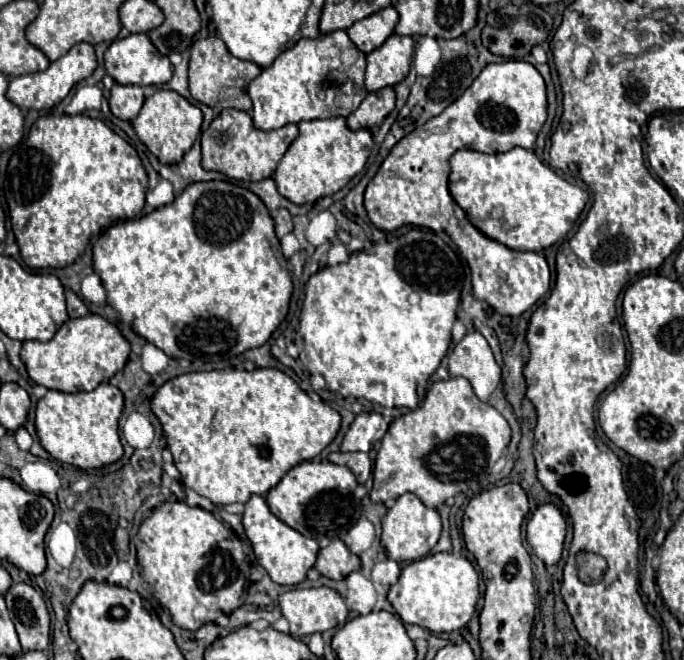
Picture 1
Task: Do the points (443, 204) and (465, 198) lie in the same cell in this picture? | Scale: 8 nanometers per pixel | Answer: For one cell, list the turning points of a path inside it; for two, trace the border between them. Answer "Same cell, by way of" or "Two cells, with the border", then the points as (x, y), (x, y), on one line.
Two cells, with the border (483, 234), (475, 226), (472, 226), (464, 210), (456, 204), (456, 201), (450, 194), (449, 177), (451, 170), (449, 162)

